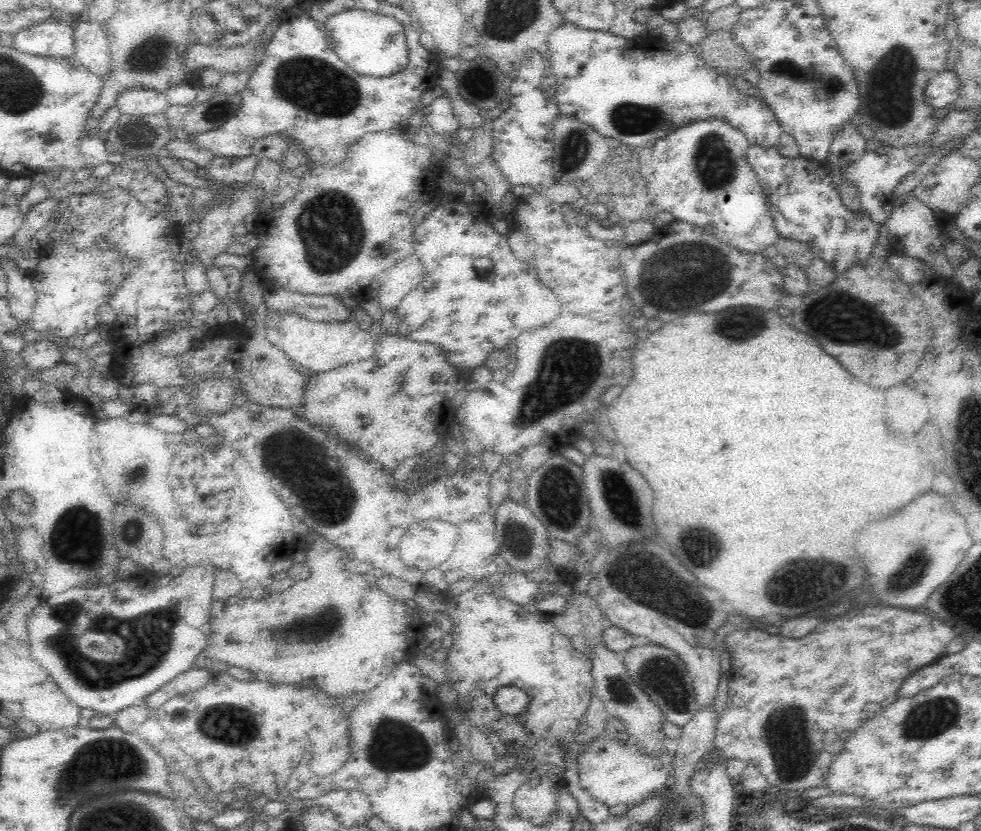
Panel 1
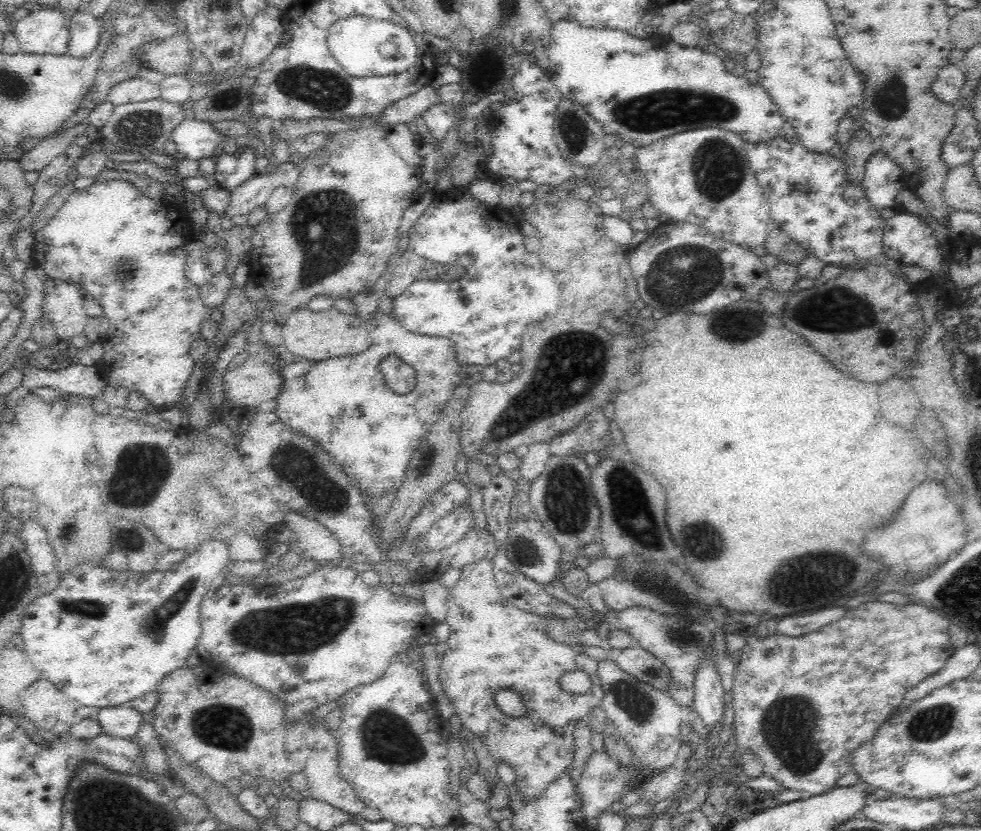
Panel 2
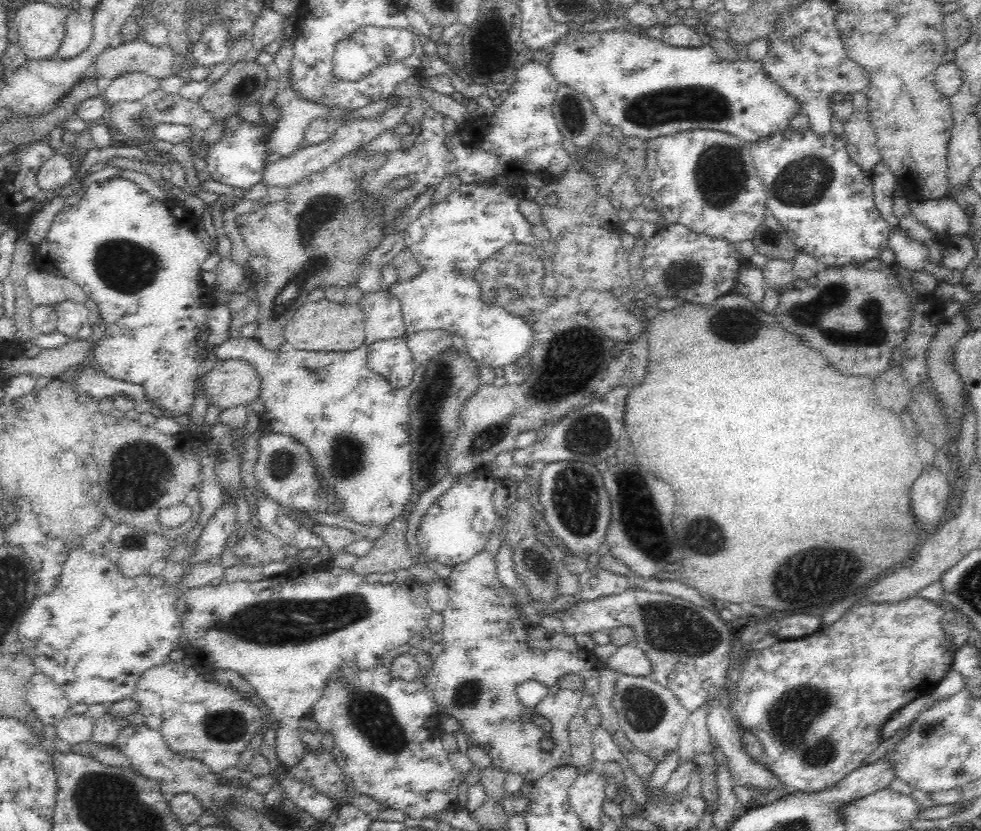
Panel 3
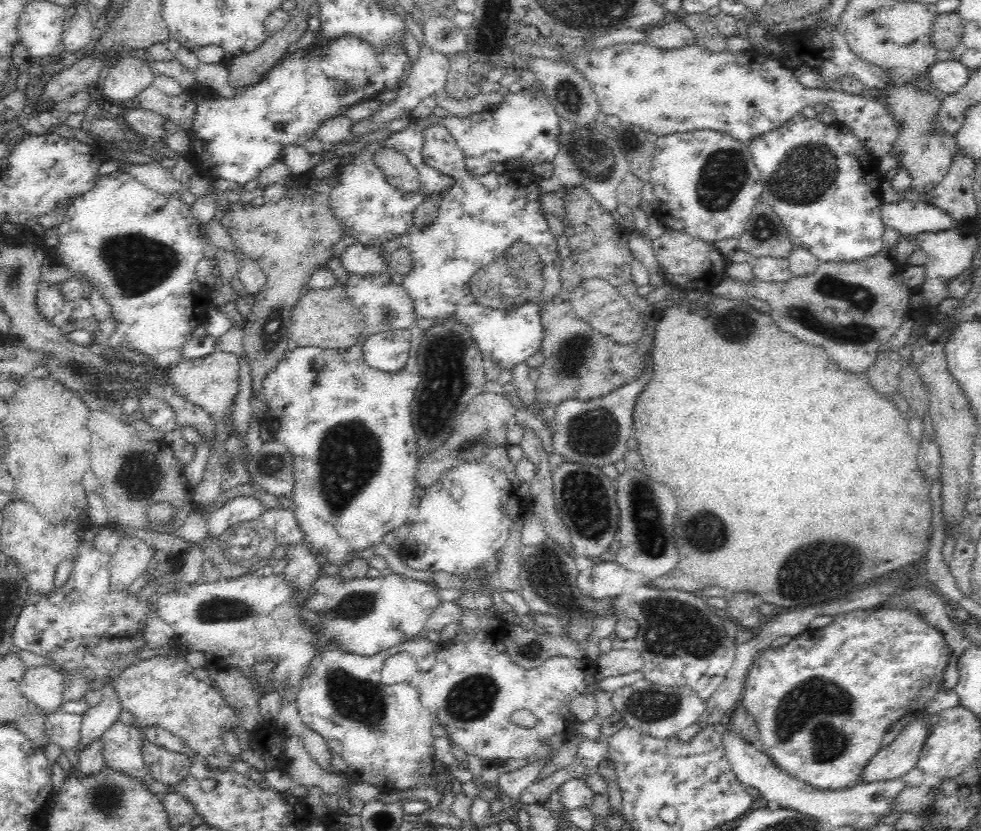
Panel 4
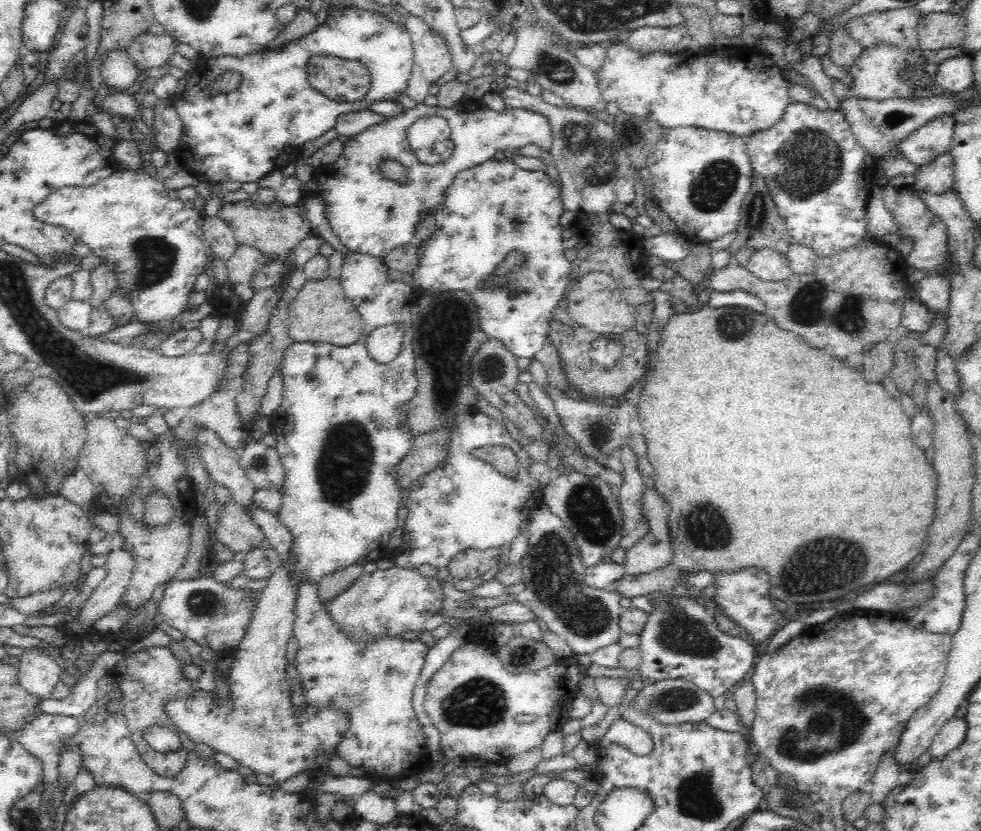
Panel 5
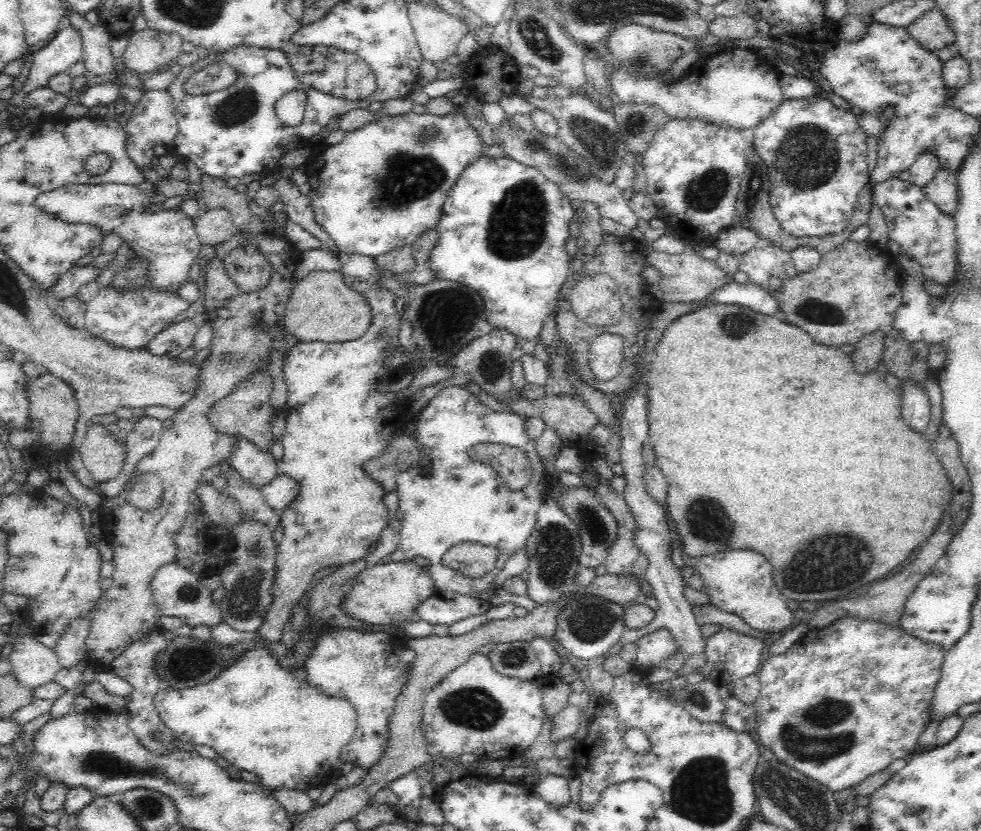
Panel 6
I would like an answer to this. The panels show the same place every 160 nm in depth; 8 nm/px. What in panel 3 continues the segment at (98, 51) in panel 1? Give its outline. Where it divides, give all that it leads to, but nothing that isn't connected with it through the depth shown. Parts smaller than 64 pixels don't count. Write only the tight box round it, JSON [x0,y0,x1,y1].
[56,6,95,58]

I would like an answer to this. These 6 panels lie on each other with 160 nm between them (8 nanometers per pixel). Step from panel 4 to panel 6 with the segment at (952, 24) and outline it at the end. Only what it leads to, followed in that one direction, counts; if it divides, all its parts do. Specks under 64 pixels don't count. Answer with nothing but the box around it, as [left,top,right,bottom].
[906,7,956,51]

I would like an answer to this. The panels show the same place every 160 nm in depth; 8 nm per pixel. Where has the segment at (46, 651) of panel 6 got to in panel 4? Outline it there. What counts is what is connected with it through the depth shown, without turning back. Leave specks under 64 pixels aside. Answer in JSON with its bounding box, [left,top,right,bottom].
[20,665,65,714]

